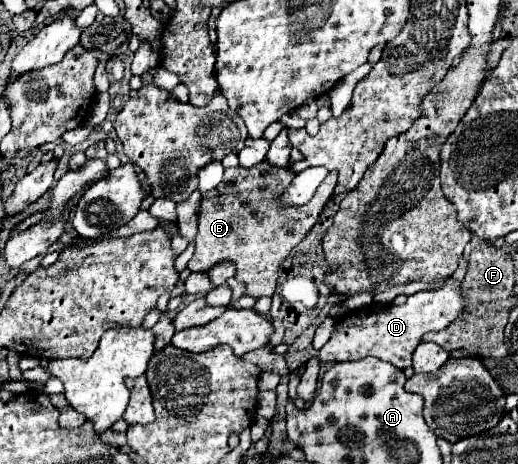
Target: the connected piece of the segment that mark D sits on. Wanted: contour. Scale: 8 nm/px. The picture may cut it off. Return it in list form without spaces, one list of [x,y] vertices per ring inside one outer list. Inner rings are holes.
[[[447,278],[441,287],[424,290],[410,295],[402,307],[372,303],[358,311],[346,313],[338,319],[332,337],[318,353],[318,359],[324,363],[340,361],[358,361],[368,355],[390,361],[398,369],[412,365],[412,353],[422,341],[422,335],[428,331],[442,331],[459,317],[466,305],[461,294],[461,282]]]

